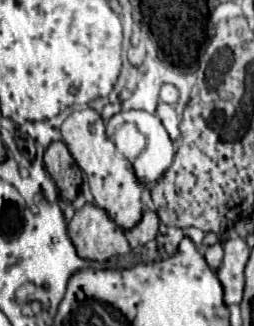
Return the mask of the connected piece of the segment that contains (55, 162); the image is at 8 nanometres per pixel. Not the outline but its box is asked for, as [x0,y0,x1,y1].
[45,140,81,202]

